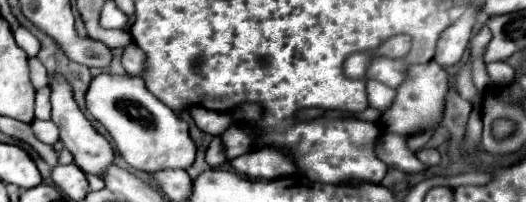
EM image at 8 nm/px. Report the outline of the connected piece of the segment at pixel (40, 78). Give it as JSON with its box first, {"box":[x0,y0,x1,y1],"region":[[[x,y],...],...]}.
{"box":[28,58,48,90],"region":[[[28,58],[28,66],[30,66],[30,80],[32,80],[32,86],[38,90],[38,88],[44,88],[48,84],[48,70],[42,66],[42,62],[38,58]]]}

